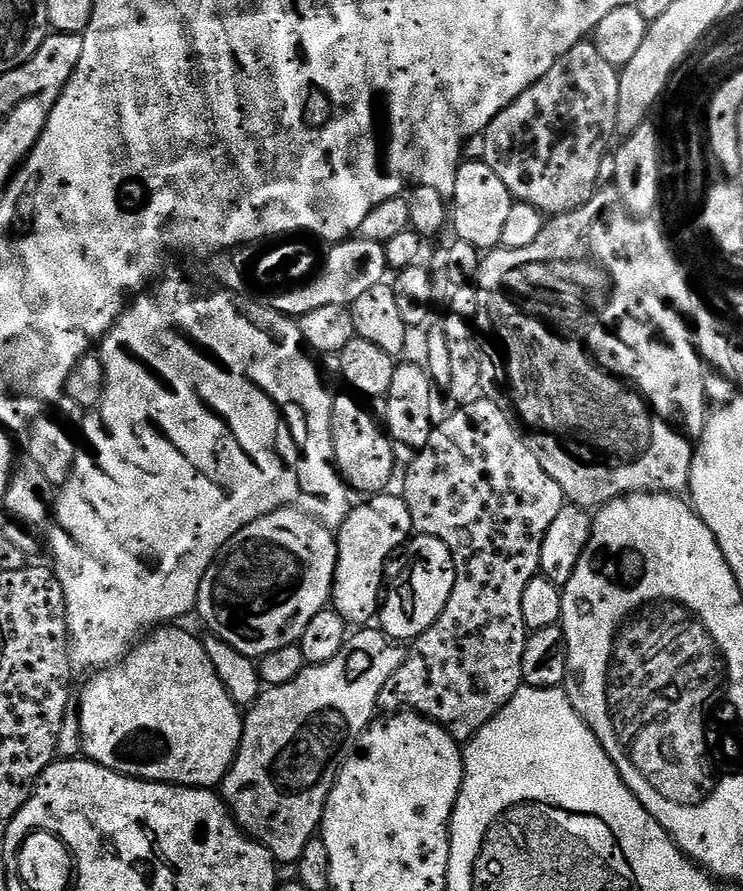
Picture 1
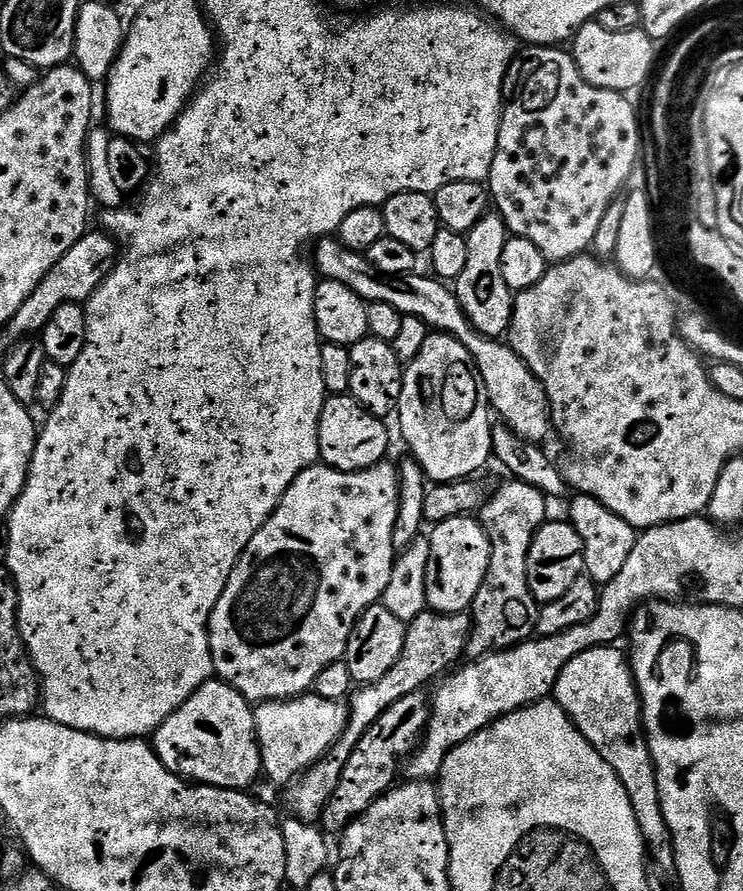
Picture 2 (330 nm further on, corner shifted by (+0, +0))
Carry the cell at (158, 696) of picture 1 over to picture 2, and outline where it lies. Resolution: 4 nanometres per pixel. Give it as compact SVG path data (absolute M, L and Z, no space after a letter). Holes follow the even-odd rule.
M213 678L207 680L162 726L158 726L150 743L156 749L162 766L166 766L176 775L184 777L189 782L198 784L211 784L213 788L234 788L237 790L251 789L256 775L262 772L260 763L260 744L256 741L256 713L253 705L234 686L230 686L225 680Z

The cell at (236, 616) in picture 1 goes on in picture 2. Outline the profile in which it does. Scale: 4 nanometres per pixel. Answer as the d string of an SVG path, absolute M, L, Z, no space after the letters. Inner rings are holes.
M381 462L361 472L340 472L337 468L313 466L308 468L286 490L286 494L278 502L274 514L250 538L246 550L238 558L230 578L226 582L226 590L222 590L222 598L214 606L208 623L208 637L212 661L216 667L215 675L225 680L238 694L245 696L253 705L264 704L268 700L293 700L295 696L305 695L315 685L318 674L330 666L330 662L344 659L350 634L358 622L358 618L371 604L381 603L386 586L390 582L392 567L397 558L394 550L394 522L398 518L400 505L400 474L395 463Z

